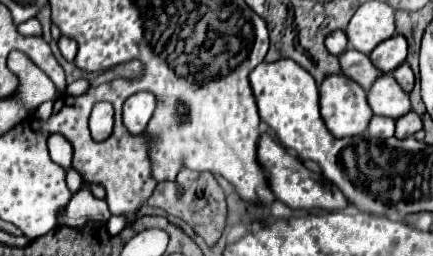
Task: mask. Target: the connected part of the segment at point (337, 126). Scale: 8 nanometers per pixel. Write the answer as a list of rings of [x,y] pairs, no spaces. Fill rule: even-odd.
[[[333,74],[325,78],[319,92],[323,122],[335,138],[355,136],[367,130],[373,110],[367,104],[367,92],[357,82],[345,74]]]

